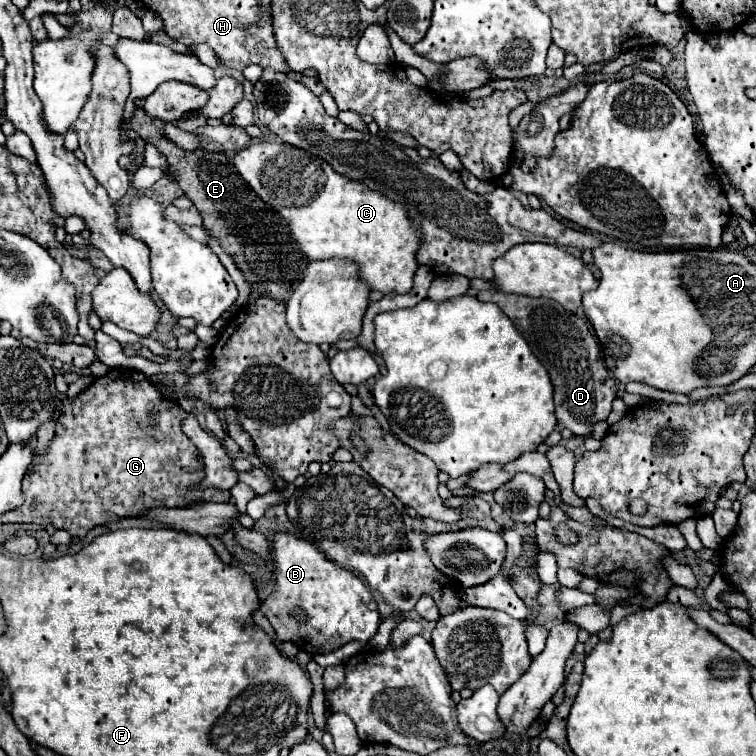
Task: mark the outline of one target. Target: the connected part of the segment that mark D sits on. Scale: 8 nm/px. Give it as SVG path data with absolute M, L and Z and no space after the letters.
M499 290L491 292L491 302L495 302L511 318L515 328L531 346L533 354L547 368L555 386L555 414L559 424L563 428L569 428L577 436L585 436L597 422L607 420L617 390L615 380L609 378L597 336L593 334L589 320L581 314L565 312L565 308L561 304L555 304L555 300L505 294Z

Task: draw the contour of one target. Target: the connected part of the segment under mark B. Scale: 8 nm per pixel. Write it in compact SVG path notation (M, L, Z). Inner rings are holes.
M275 534L273 540L273 564L275 564L275 592L261 604L261 612L269 618L271 626L275 628L277 642L295 642L299 650L315 656L321 652L331 652L347 642L359 640L369 642L381 624L381 616L377 612L377 602L371 594L371 590L365 586L361 578L357 578L353 572L333 564L327 560L315 546L311 546L305 540L299 540L291 534ZM301 610L307 614L307 622L299 622L293 612Z

